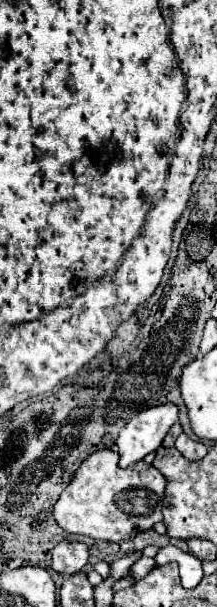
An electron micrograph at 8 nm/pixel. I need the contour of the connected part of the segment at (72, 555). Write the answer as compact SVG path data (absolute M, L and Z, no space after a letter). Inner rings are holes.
M60 542L52 550L52 570L58 574L80 572L88 562L88 546L82 542Z

